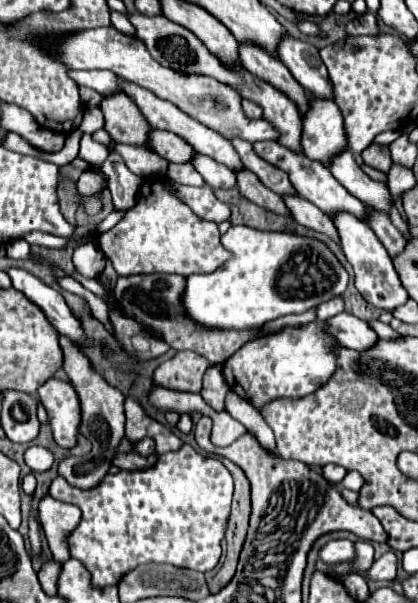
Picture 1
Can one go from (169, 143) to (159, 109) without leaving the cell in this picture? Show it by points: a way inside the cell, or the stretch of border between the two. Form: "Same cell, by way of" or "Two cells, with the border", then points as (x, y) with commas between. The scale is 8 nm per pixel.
Two cells, with the border (153, 129), (177, 134), (180, 138), (186, 140), (190, 146), (193, 146), (197, 153)

